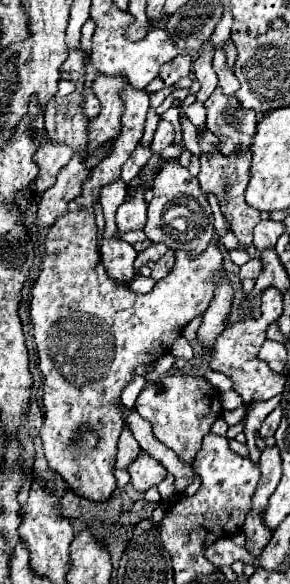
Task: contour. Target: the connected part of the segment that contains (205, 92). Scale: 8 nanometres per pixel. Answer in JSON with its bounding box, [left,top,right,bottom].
[193,50,218,102]

